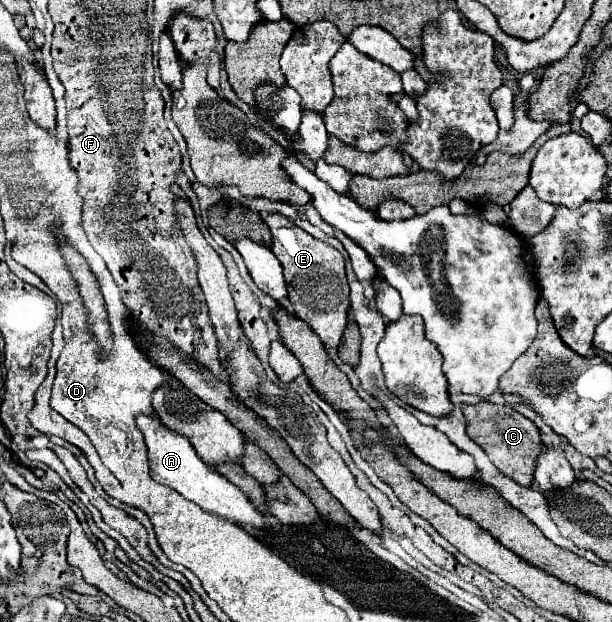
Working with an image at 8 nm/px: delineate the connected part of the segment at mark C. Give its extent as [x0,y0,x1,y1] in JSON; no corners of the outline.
[463,402,543,488]

